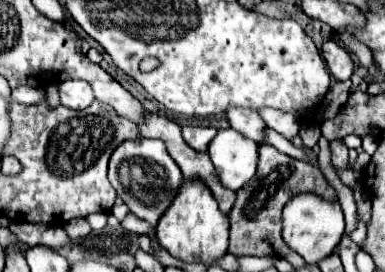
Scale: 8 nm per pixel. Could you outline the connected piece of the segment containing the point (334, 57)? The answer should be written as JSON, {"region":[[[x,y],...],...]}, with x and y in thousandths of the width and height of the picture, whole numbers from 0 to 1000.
{"region":[[[847,151],[842,173],[836,173],[836,210],[842,210],[847,239],[852,239],[857,276],[873,298],[899,298],[899,290],[914,283],[914,268],[919,268],[914,210],[904,202],[904,188],[883,158]]]}

